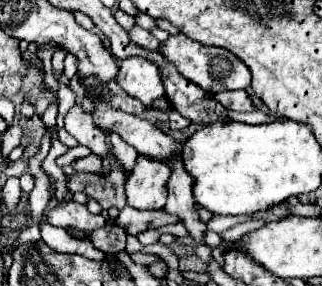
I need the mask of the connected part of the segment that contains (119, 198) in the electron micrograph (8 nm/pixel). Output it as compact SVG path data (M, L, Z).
M112 165L104 177L94 173L74 173L68 177L70 193L84 191L88 197L94 197L104 209L126 207L124 183L126 183L124 171L116 165Z

